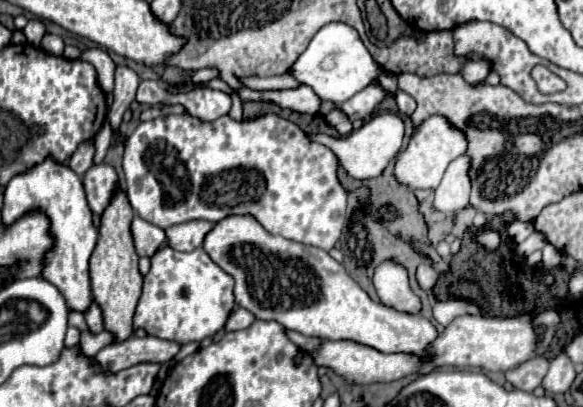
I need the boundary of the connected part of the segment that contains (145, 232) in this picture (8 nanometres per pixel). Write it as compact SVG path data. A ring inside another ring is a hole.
M134 216L132 220L132 238L138 256L154 256L154 252L166 242L166 234L162 228Z

